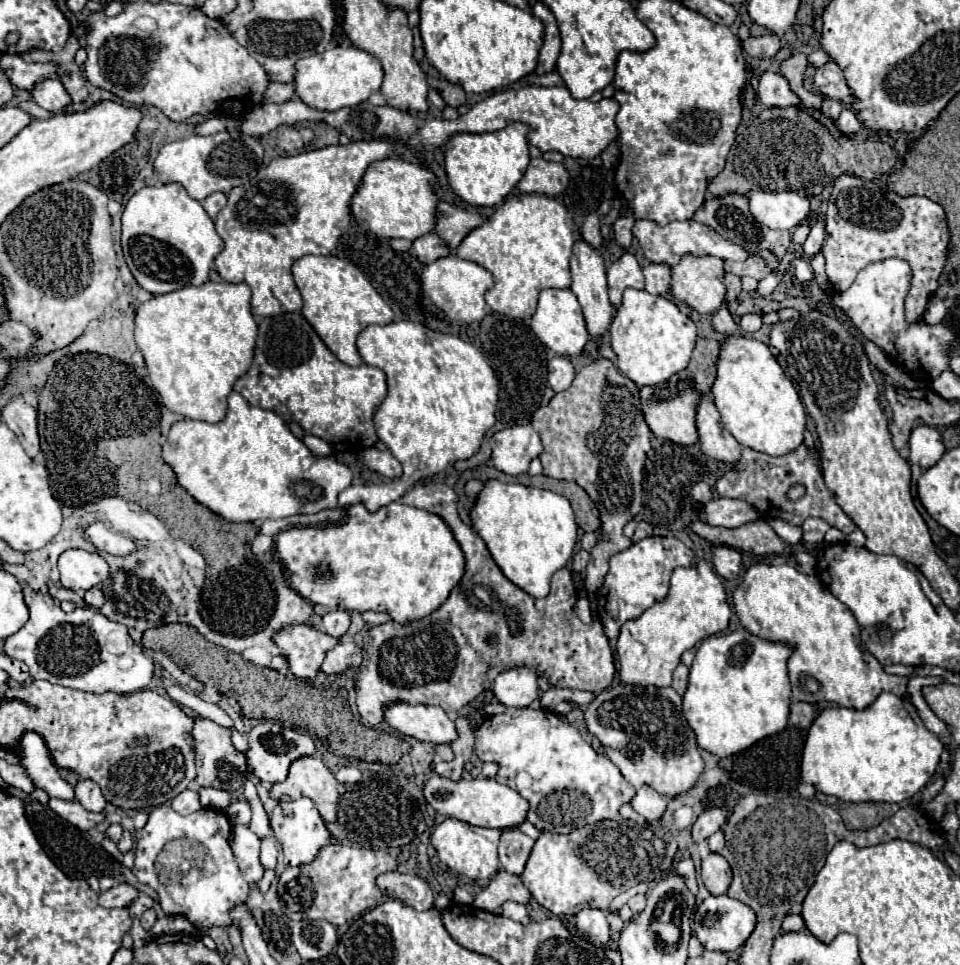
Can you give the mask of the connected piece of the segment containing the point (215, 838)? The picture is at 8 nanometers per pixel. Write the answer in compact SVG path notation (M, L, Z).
M163 803L149 813L147 825L135 831L133 875L139 879L139 883L145 883L159 893L159 905L167 915L181 915L197 929L207 929L215 925L227 929L233 925L231 909L235 905L245 905L249 897L249 883L243 879L229 847L231 829L231 821L219 809L199 809L183 817L175 813L169 803Z

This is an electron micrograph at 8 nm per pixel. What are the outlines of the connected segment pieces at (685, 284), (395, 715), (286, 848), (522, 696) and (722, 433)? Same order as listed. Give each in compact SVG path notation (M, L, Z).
M685 255L679 261L679 267L673 267L671 271L673 271L673 283L671 283L673 297L683 301L683 303L687 303L697 313L713 315L725 303L727 287L725 287L725 269L723 269L723 261L721 259L711 257L711 255L705 255L705 257Z
M395 703L387 709L385 721L399 733L433 745L453 743L459 735L455 723L441 707Z
M307 797L291 801L291 803L279 801L279 805L275 807L275 811L271 815L271 829L273 829L277 841L283 847L285 865L291 865L291 867L311 863L323 847L333 843L333 837L331 837L331 833L329 833L329 829L325 825L323 817L319 815L315 803L311 799L307 799Z
M527 667L503 671L495 679L493 693L507 707L529 707L539 697L537 673Z
M705 395L699 403L697 411L697 431L699 431L699 445L701 451L717 459L725 465L737 465L743 453L743 447L735 441L735 437L723 427L721 415L711 399L711 395Z

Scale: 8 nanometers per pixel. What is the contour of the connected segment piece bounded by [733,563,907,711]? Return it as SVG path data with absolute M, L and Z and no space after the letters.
M753 565L741 585L733 593L735 613L739 615L741 623L757 637L769 639L769 641L785 641L789 645L795 645L795 653L789 659L789 679L793 687L793 699L805 701L805 703L837 703L839 707L867 709L883 691L905 695L907 689L907 677L899 675L887 675L885 671L869 671L867 663L863 659L863 651L859 645L859 625L853 617L853 613L837 599L833 597L815 575L805 575L797 571L793 565Z

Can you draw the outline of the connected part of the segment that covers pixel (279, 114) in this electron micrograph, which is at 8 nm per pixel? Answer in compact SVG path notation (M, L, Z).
M289 101L289 103L281 103L281 105L259 105L255 107L255 111L251 111L251 115L245 115L241 119L241 131L253 137L263 137L269 131L277 129L279 125L293 125L297 121L317 121L317 113L309 111L309 107L301 101Z

